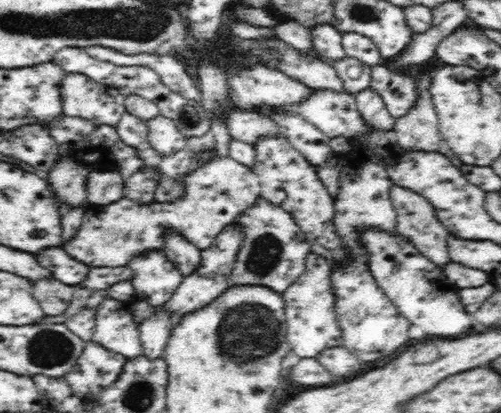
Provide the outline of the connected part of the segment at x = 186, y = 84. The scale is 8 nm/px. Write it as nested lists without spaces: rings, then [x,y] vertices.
[[[88,46],[84,48],[91,57],[103,62],[112,62],[117,66],[145,66],[154,70],[173,92],[188,99],[199,100],[200,90],[195,80],[185,70],[185,66],[175,56],[155,56],[155,54],[125,54],[106,46]]]

